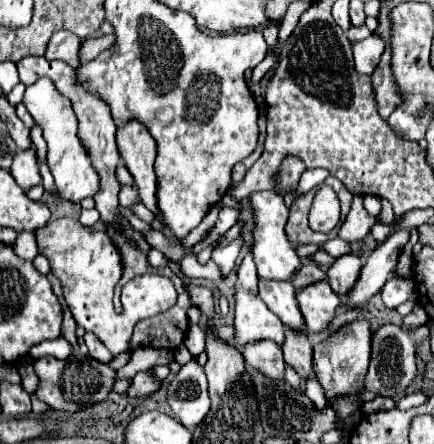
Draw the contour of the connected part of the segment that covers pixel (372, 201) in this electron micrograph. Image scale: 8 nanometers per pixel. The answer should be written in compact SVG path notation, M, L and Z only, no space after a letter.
M366 195L363 198L364 207L368 210L368 213L377 218L382 208L381 198L374 195Z

